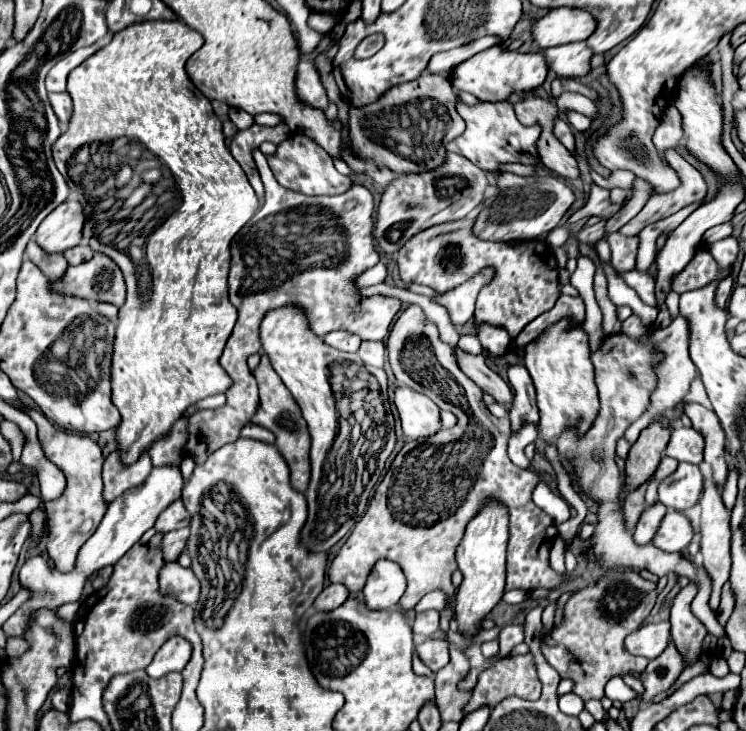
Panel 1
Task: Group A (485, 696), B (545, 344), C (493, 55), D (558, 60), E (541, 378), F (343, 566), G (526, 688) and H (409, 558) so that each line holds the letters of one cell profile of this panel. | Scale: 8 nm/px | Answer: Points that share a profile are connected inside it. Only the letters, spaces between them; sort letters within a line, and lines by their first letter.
A G
B E
C
D
F H

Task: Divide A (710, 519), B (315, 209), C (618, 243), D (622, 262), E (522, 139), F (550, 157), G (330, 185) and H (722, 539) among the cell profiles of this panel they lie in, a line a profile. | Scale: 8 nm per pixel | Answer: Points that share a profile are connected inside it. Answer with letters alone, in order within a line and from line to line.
A H
B
C D
E
F
G

